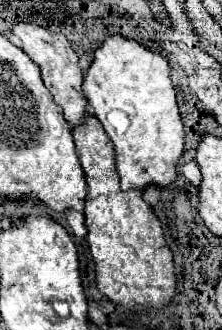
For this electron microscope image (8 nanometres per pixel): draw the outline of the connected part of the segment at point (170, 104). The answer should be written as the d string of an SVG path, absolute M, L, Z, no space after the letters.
M119 34L107 36L103 46L95 52L95 60L89 72L85 74L83 90L89 100L89 106L93 108L93 114L103 124L107 136L115 144L115 160L117 172L121 176L121 190L145 190L147 186L167 188L169 184L173 184L177 180L177 166L185 154L185 132L173 92L173 82L169 78L167 60L143 48L135 40L123 38Z

